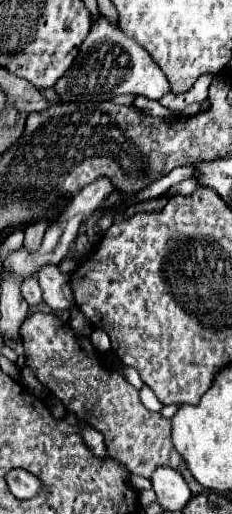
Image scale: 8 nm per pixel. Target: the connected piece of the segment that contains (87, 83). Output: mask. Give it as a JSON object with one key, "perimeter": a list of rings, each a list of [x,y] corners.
{"perimeter":[[[102,16],[92,26],[74,64],[56,82],[54,90],[62,96],[62,102],[104,102],[118,94],[140,94],[150,100],[160,100],[172,92],[166,74],[158,70],[150,54],[140,44],[124,36],[120,28],[110,26]]]}

